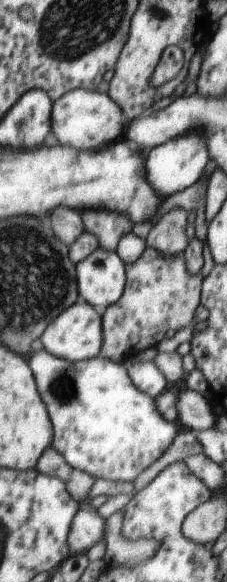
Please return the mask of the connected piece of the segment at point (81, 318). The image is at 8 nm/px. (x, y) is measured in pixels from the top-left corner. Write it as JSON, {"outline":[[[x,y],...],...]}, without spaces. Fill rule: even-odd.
{"outline":[[[83,301],[71,305],[67,311],[63,311],[43,333],[41,337],[43,347],[55,355],[67,361],[79,362],[96,358],[102,353],[103,347],[103,316],[101,310],[94,305]]]}

